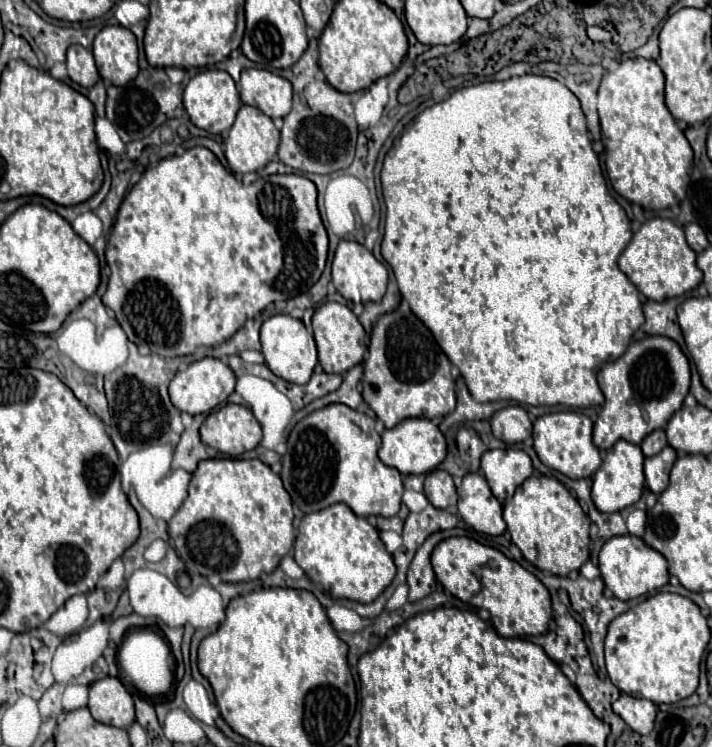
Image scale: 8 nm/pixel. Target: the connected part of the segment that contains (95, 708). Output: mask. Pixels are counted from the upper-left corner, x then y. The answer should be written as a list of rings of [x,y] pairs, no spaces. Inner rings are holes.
[[[104,677],[90,685],[88,709],[104,725],[128,729],[134,723],[134,701],[116,677]]]

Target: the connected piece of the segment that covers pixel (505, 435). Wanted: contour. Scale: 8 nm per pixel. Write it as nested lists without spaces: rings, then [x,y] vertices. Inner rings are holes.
[[[510,405],[496,411],[490,425],[492,435],[502,439],[504,443],[520,443],[532,435],[532,423],[528,419],[528,413],[520,405]]]

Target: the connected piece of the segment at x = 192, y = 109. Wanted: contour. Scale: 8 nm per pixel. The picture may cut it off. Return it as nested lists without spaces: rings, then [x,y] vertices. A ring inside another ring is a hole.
[[[220,69],[200,71],[198,75],[194,75],[188,81],[188,85],[184,89],[184,109],[196,127],[200,127],[208,133],[214,133],[214,135],[224,133],[232,127],[236,113],[240,109],[240,97],[238,97],[236,83],[232,81],[232,77],[226,71],[220,71]]]

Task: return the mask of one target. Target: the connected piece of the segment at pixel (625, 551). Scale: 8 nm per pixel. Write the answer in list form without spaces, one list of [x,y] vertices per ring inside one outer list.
[[[620,535],[620,537],[610,537],[600,551],[600,571],[606,587],[622,601],[646,595],[654,589],[660,589],[662,585],[668,583],[668,567],[666,559],[652,547],[648,547],[640,537],[634,535]]]

